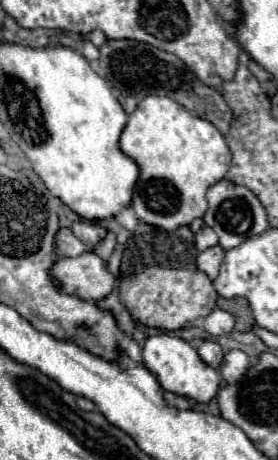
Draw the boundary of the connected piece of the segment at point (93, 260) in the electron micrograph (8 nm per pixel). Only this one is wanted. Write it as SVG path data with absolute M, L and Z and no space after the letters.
M90 250L78 258L58 258L50 274L62 282L66 294L82 300L100 300L114 288L114 276L106 270L104 262Z

